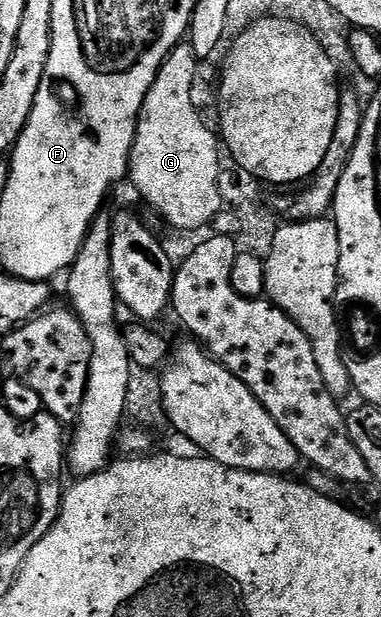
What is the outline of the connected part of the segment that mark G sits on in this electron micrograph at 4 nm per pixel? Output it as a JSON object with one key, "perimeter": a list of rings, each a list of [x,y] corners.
{"perimeter":[[[189,42],[179,43],[171,50],[169,57],[167,57],[157,72],[153,88],[149,88],[149,92],[145,96],[145,104],[143,111],[139,113],[139,123],[137,124],[137,132],[133,140],[133,148],[131,149],[131,165],[129,167],[129,182],[135,185],[135,190],[168,222],[171,226],[176,226],[179,230],[199,230],[202,226],[207,226],[219,214],[219,209],[224,209],[225,203],[223,201],[223,193],[219,191],[219,179],[221,177],[221,169],[219,170],[219,150],[221,154],[221,142],[217,137],[216,131],[211,130],[203,123],[203,118],[199,115],[199,110],[195,107],[195,81],[197,81],[196,66],[199,59],[192,50]]]}

